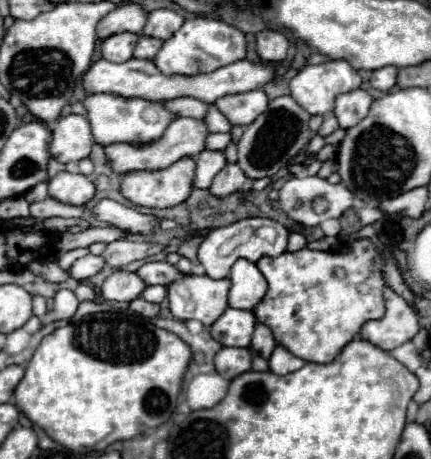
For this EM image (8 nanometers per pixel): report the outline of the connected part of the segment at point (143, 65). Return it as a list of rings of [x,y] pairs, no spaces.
[[[100,58],[90,66],[90,70],[86,70],[86,74],[82,78],[82,88],[86,94],[106,92],[106,94],[116,94],[116,96],[124,96],[124,98],[144,98],[144,100],[152,100],[152,102],[164,102],[164,100],[174,100],[180,96],[190,96],[190,98],[198,98],[206,104],[212,104],[226,94],[240,94],[240,92],[262,88],[266,82],[270,82],[274,78],[274,72],[278,68],[280,68],[280,64],[254,64],[248,60],[238,60],[234,64],[214,70],[210,74],[164,76],[152,60],[130,58],[122,64],[116,64],[116,62],[108,62],[108,60]]]

